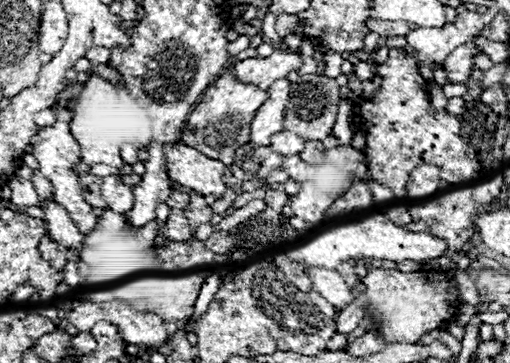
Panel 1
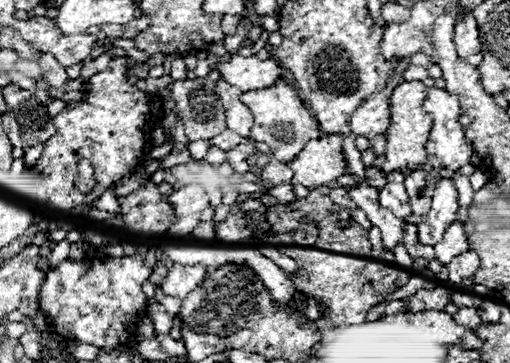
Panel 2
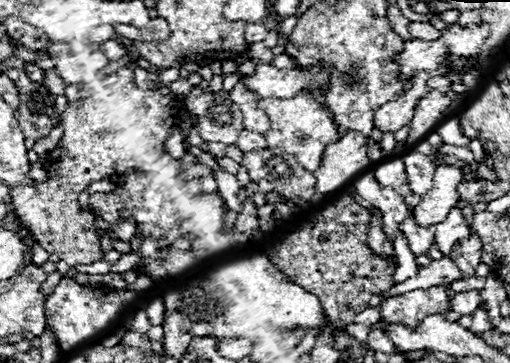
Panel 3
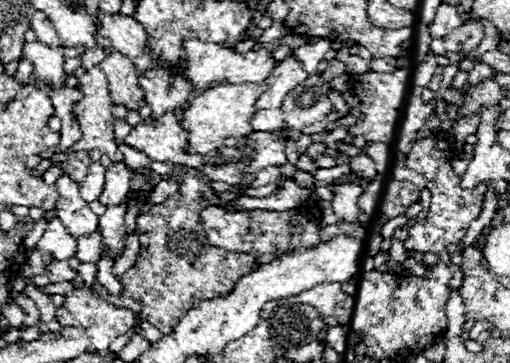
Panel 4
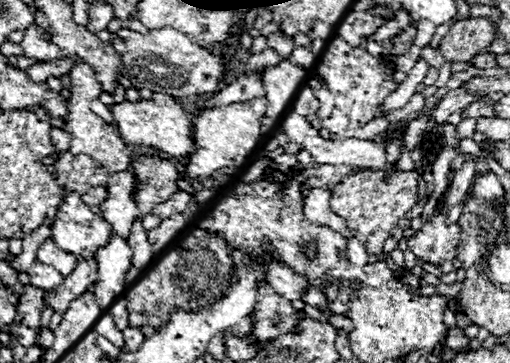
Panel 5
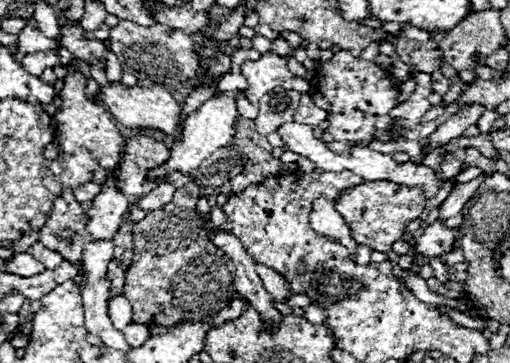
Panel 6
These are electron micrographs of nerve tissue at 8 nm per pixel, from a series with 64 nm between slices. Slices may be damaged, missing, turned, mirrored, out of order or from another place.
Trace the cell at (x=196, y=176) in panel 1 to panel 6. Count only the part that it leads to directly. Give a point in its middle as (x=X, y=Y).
(x=154, y=109)

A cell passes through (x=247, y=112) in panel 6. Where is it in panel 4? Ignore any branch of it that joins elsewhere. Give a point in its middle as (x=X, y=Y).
(x=267, y=120)

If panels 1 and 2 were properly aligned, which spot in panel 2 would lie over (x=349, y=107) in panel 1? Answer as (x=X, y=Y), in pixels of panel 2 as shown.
(x=161, y=110)

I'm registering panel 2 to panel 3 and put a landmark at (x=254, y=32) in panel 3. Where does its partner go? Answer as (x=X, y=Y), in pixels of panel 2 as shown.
(x=236, y=21)

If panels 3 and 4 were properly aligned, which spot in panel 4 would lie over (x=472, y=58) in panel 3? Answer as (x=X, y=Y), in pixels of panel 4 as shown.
(x=67, y=21)

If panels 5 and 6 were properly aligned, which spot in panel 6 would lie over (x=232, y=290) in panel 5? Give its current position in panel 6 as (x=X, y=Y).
(x=233, y=294)

